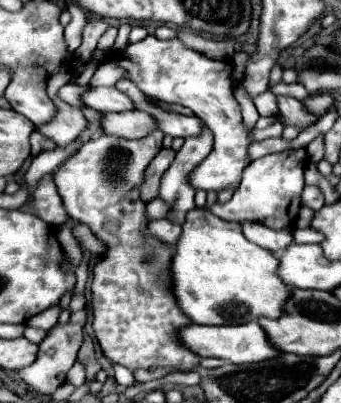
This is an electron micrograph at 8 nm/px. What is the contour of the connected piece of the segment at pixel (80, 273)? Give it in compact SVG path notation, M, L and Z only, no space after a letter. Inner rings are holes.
M78 241L79 247L83 251L83 263L77 267L75 270L75 276L77 279L76 284L76 293L85 295L85 287L87 284L87 280L89 278L89 263L91 255L85 250L82 244Z

